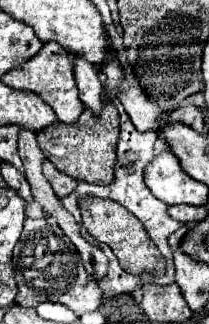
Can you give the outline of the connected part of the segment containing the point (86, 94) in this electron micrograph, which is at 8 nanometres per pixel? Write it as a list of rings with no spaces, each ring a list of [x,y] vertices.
[[[74,56],[74,66],[76,66],[76,82],[78,82],[78,90],[80,90],[80,100],[92,108],[94,114],[102,112],[102,80],[98,78],[98,70],[86,62],[84,58]]]

